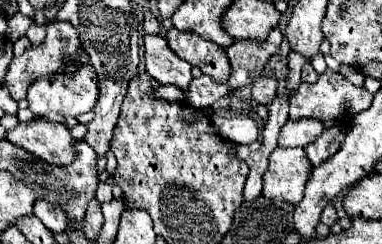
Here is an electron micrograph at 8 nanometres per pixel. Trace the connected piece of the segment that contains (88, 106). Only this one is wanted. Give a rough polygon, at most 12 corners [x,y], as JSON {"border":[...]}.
{"border":[[89,60],[75,74],[35,80],[27,92],[35,116],[93,110],[99,80]]}

